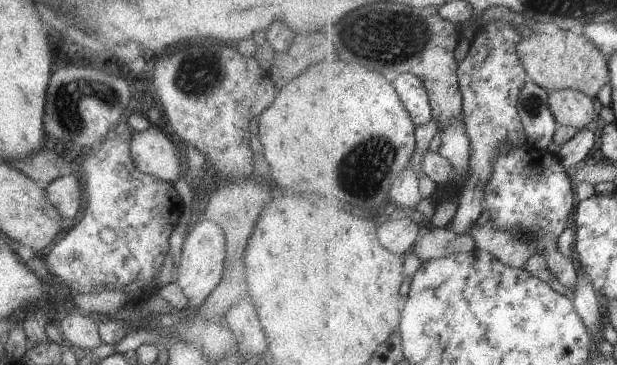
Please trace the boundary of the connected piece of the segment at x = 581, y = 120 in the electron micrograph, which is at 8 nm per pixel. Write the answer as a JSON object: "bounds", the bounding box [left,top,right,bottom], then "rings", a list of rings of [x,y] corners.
{"bounds":[549,89,598,129],"rings":[[[563,89],[550,93],[549,106],[561,125],[583,129],[596,120],[598,104],[594,97],[584,92]]]}

